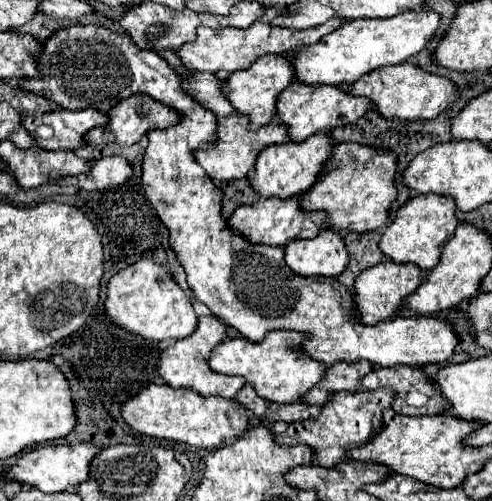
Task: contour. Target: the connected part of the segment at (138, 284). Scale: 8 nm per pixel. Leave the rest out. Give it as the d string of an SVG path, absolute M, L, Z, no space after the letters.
M139 259L137 263L113 275L109 281L105 307L113 323L151 341L189 337L197 329L197 315L191 299L165 271L165 267L153 259Z

